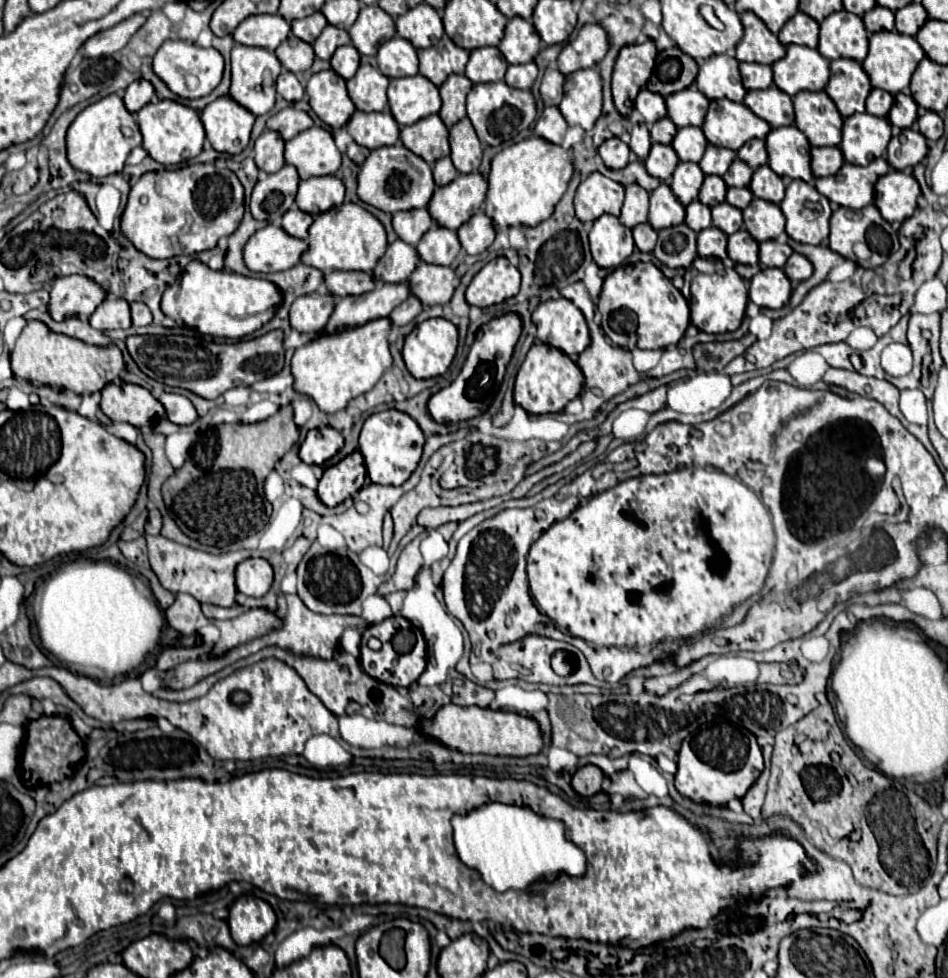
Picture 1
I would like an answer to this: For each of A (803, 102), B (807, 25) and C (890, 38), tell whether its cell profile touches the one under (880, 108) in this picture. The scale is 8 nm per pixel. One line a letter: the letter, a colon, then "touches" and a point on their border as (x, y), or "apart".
A: apart
B: apart
C: touches (885, 90)

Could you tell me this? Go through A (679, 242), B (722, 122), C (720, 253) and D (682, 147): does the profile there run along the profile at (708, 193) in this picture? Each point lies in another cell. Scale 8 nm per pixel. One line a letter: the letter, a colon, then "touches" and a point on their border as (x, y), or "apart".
A: apart
B: apart
C: apart
D: apart

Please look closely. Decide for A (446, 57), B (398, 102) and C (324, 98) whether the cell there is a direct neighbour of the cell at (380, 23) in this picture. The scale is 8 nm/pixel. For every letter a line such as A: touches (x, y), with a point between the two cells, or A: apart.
A: apart
B: apart
C: apart

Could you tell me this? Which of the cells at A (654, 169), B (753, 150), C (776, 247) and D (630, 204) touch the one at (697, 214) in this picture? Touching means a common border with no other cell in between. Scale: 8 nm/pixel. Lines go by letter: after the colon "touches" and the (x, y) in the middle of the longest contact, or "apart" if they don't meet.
A: apart
B: apart
C: apart
D: apart

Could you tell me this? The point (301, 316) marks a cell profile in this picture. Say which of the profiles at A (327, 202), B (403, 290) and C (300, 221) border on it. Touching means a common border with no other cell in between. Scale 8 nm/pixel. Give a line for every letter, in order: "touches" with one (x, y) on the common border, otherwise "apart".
A: apart
B: touches (330, 315)
C: apart

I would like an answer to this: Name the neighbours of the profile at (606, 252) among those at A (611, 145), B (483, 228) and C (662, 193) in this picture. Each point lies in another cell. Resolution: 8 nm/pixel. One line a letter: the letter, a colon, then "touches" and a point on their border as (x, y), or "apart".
A: apart
B: apart
C: apart

